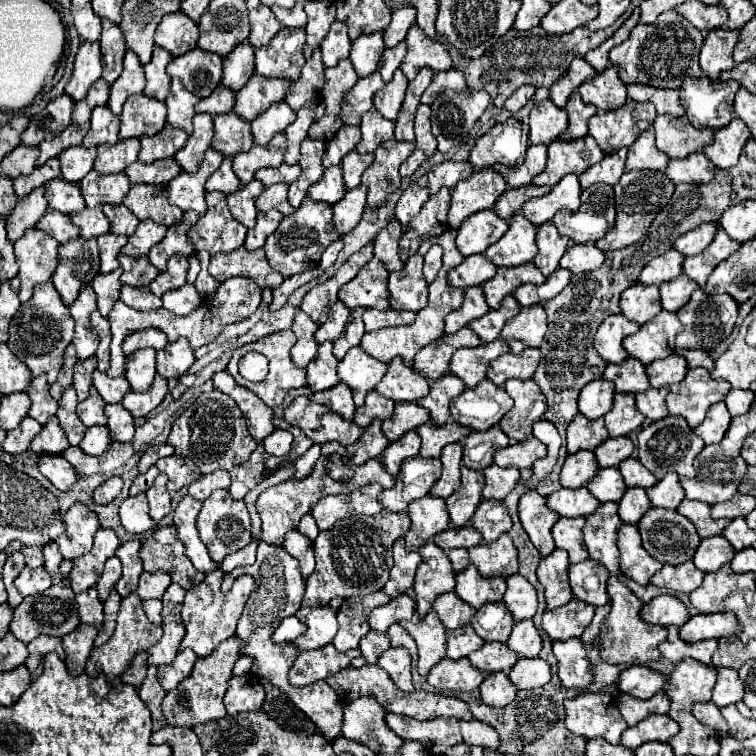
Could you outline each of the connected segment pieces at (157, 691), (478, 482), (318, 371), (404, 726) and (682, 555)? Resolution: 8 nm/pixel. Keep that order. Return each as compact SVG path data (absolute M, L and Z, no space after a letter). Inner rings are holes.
M150 665L144 683L138 687L140 699L148 705L150 713L152 713L152 723L154 723L152 729L154 729L154 731L158 731L158 729L162 729L162 727L166 725L166 719L164 719L162 707L160 707L160 705L162 705L162 699L164 699L164 695L166 695L166 691L160 687L160 683L158 683L158 679L156 679L156 671L158 671L158 667Z
M462 467L462 485L454 495L446 499L450 523L454 527L466 527L466 523L470 523L476 507L482 501L482 485L482 471L470 471L468 467Z
M324 341L318 347L318 355L306 367L308 373L308 387L312 391L326 391L332 389L340 379L336 375L338 359L332 353L332 341Z
M386 713L386 725L402 739L420 741L430 753L444 753L448 747L462 743L458 719L438 717L430 721L418 721L396 713Z
M650 507L646 511L646 517L640 519L638 529L642 535L644 549L662 565L680 565L680 563L690 561L698 549L698 543L700 543L700 535L696 531L694 523L688 517L682 517L678 511Z

